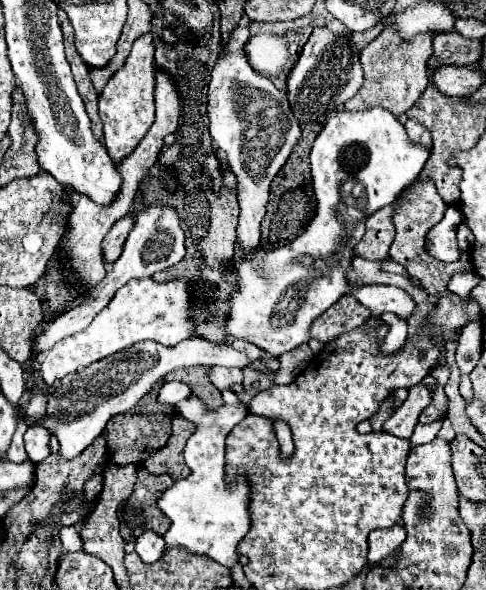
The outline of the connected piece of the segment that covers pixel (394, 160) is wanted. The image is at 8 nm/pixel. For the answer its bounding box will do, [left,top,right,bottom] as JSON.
[227,107,431,357]

